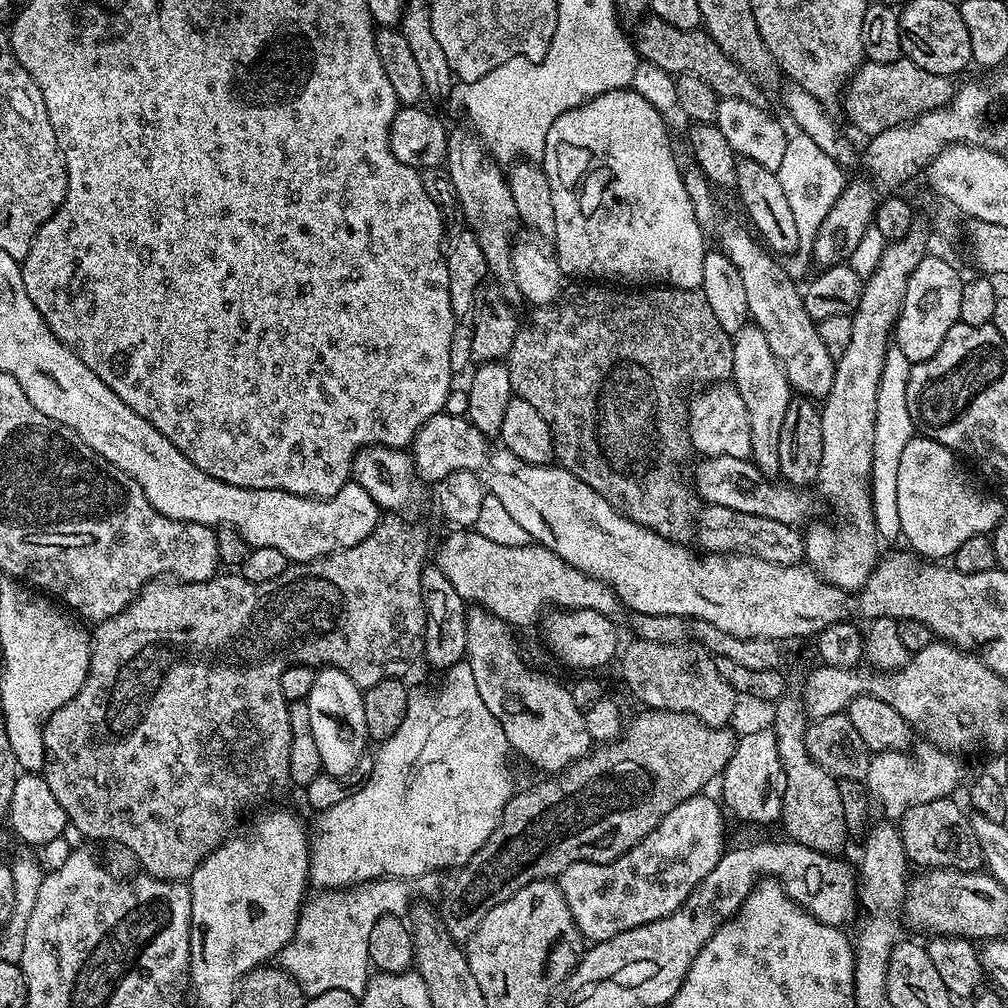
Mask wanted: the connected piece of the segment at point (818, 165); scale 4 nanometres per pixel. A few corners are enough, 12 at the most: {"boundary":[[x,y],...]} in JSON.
{"boundary":[[788,137],[778,173],[799,247],[812,239],[846,183],[811,138]]}

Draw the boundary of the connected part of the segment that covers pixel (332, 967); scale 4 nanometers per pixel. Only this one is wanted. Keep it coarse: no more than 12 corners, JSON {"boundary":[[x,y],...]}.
{"boundary":[[404,878],[305,899],[279,967],[305,997],[368,985],[370,930],[403,917]]}

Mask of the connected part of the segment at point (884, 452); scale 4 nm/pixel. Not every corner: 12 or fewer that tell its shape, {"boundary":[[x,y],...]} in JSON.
{"boundary":[[889,347],[878,382],[872,505],[879,539],[901,539],[898,458],[914,435],[911,362]]}

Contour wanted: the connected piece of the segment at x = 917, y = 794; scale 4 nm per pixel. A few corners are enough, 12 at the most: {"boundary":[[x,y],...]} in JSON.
{"boundary":[[943,749],[875,753],[865,787],[886,815],[951,797],[962,774]]}

